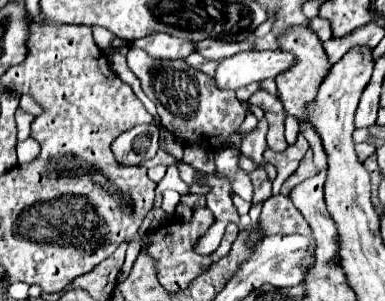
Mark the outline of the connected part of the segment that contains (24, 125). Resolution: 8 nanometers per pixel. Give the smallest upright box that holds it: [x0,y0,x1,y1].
[16,108,36,140]

